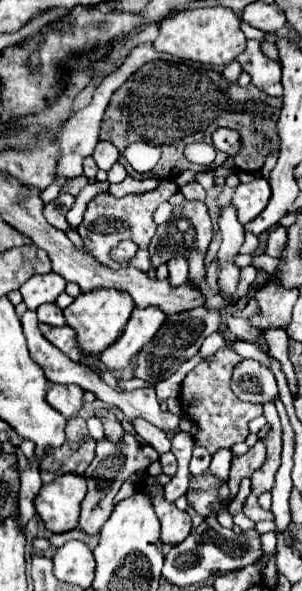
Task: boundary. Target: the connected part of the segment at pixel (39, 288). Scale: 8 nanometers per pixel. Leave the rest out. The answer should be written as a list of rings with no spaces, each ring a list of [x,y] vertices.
[[[50,272],[42,276],[32,276],[30,280],[26,280],[24,286],[20,288],[20,294],[28,310],[36,310],[44,302],[54,302],[58,294],[64,292],[64,286],[66,286],[66,280]]]

